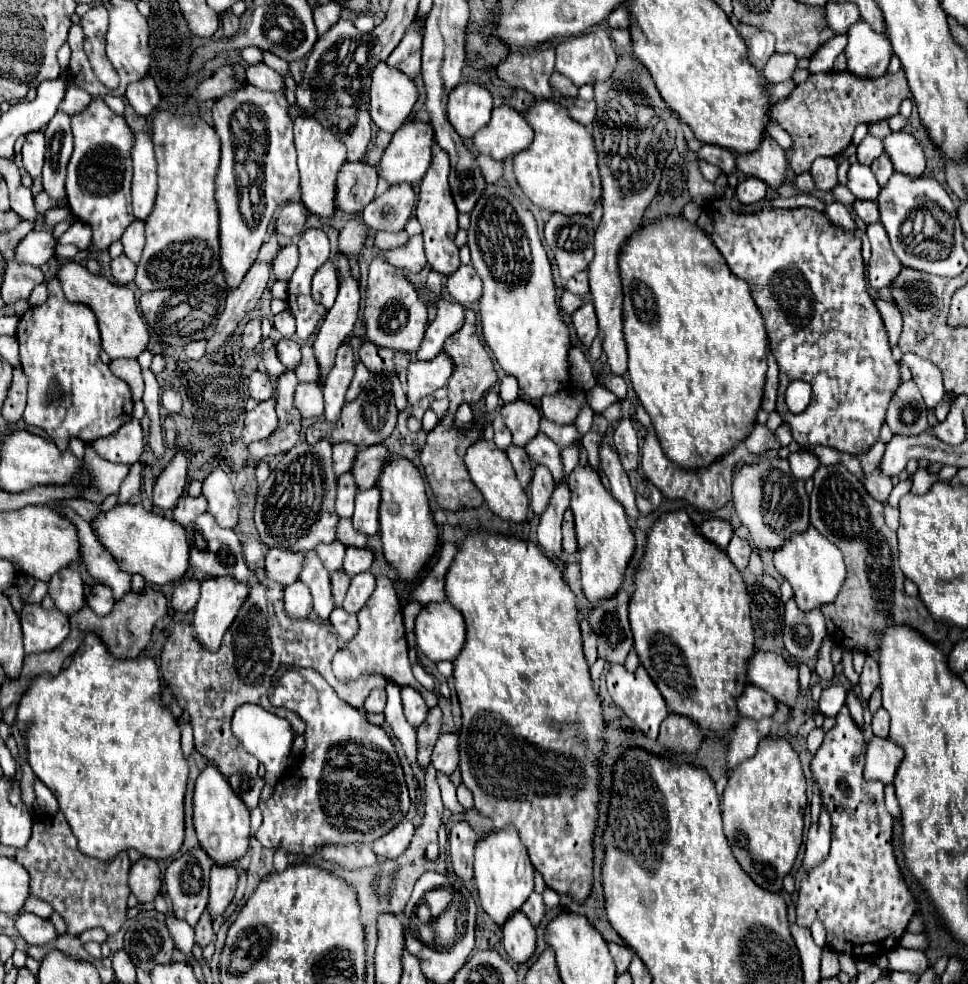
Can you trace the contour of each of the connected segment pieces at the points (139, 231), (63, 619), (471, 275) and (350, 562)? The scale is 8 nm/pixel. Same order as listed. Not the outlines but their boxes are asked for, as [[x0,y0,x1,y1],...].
[[120,220,144,264],[22,604,70,654],[448,266,482,304],[344,548,374,578]]

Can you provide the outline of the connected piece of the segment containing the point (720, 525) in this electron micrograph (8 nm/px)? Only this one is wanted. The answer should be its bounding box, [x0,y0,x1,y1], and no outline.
[700,518,734,550]

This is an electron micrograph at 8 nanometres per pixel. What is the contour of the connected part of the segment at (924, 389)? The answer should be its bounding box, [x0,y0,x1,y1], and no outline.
[902,354,944,408]

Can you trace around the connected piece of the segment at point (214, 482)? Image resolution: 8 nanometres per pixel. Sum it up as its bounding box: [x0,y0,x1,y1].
[202,470,238,528]

